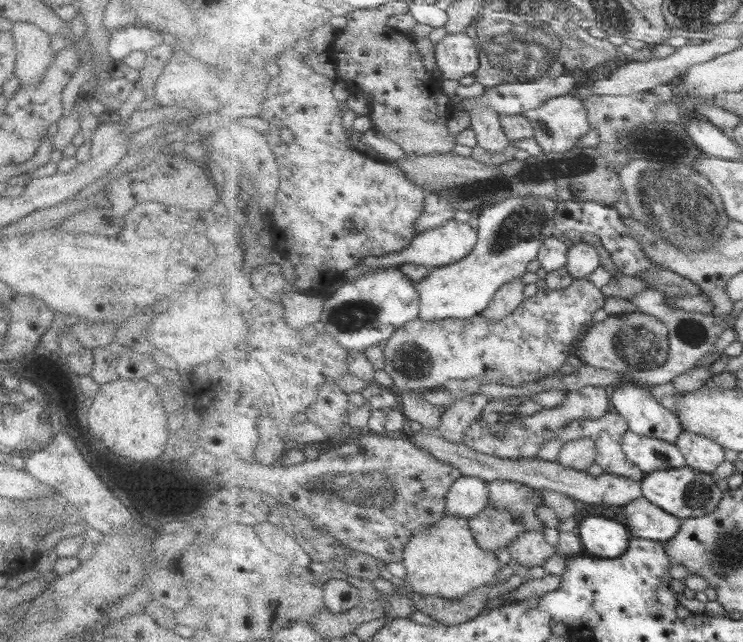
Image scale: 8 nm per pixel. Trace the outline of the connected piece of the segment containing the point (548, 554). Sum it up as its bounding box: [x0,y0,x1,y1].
[509,530,559,568]

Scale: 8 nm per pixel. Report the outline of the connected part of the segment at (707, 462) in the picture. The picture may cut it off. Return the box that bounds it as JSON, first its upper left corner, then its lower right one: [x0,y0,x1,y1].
[678,430,726,474]

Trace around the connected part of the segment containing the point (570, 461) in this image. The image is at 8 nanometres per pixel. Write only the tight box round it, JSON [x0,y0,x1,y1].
[558,437,598,471]

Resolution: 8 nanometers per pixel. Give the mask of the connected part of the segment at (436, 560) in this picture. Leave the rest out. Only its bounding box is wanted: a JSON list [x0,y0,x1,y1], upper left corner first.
[405,514,504,599]

